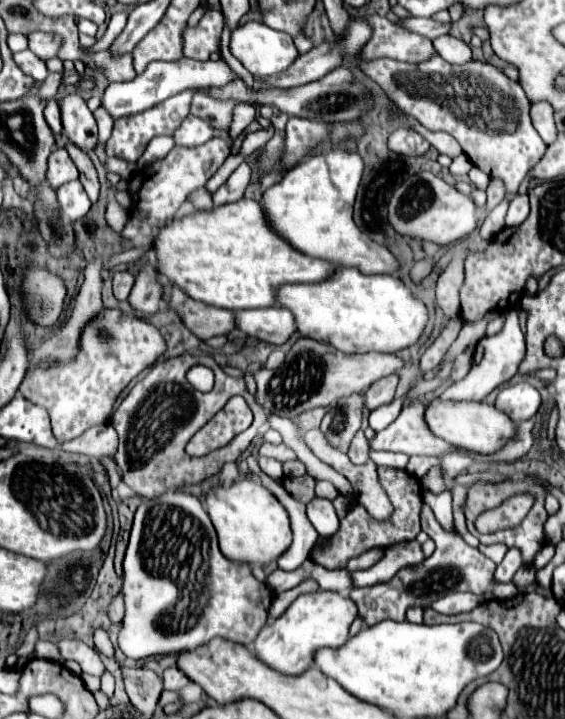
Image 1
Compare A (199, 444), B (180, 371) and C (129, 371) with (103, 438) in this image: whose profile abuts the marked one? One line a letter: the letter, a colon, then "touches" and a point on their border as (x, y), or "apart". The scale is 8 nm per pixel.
A: apart
B: touches (117, 438)
C: touches (83, 432)

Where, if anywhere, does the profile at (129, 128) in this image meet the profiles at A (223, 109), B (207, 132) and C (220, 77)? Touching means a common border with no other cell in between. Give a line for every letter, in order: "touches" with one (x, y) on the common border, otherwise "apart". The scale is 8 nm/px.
A: touches (190, 102)
B: touches (180, 124)
C: touches (154, 105)

